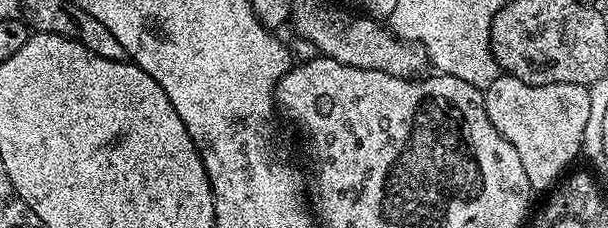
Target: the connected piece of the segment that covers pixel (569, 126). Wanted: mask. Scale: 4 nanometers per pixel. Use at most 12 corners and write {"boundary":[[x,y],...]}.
{"boundary":[[498,75],[491,126],[515,146],[534,193],[581,156],[583,84]]}

